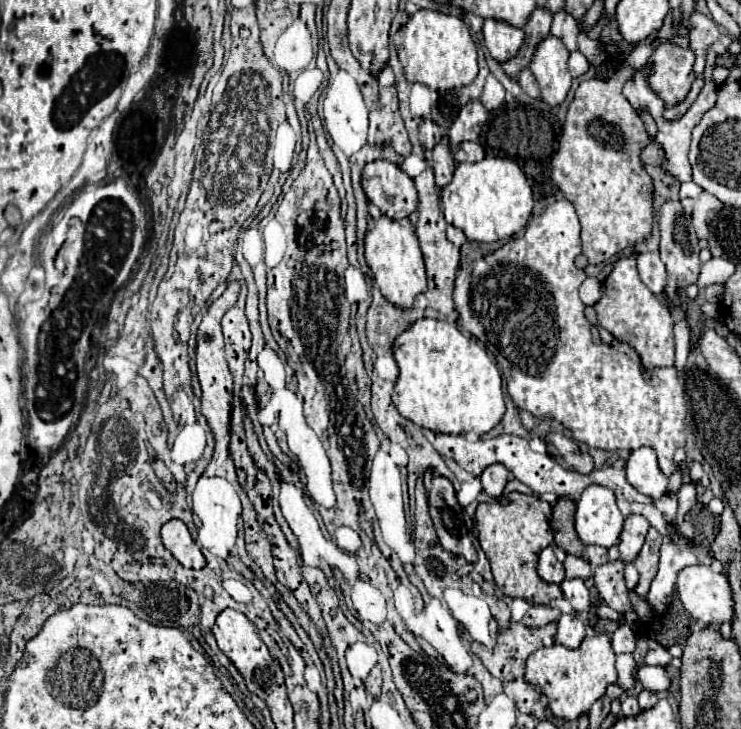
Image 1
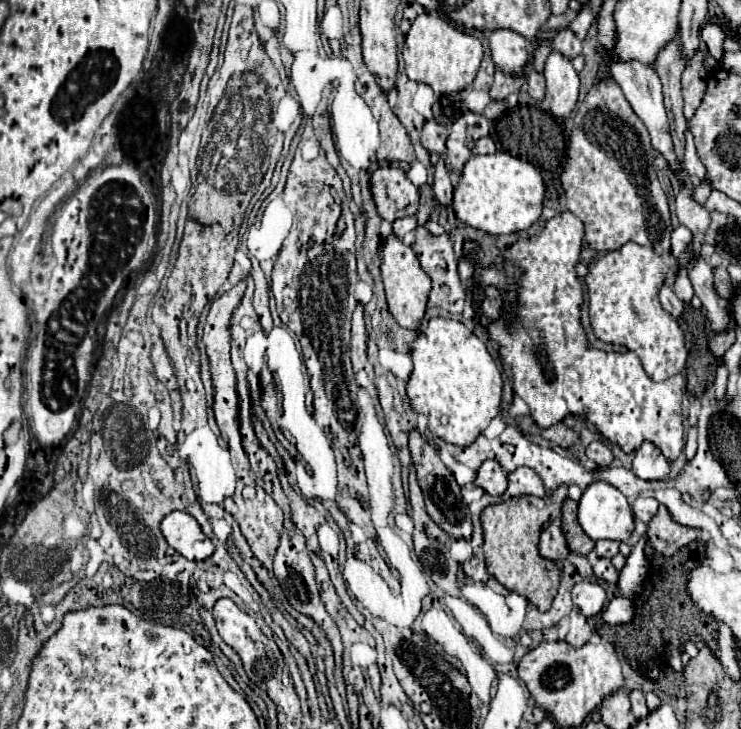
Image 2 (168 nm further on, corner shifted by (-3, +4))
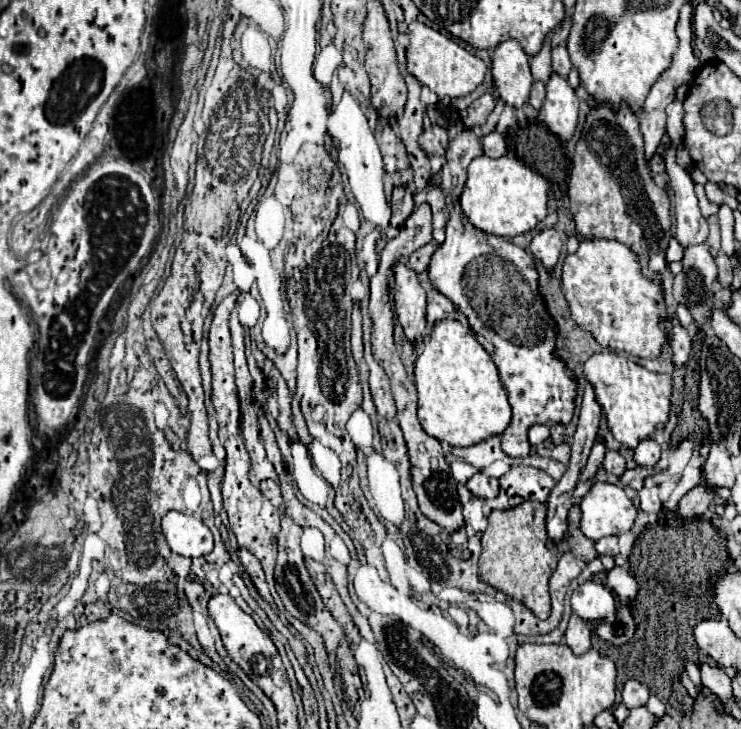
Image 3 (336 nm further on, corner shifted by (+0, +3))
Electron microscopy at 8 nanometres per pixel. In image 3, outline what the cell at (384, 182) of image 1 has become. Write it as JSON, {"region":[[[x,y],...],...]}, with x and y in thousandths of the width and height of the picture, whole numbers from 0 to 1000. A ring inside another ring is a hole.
{"region":[[[532,258],[526,285],[529,285],[526,310],[540,313],[540,310],[548,305],[548,299],[556,294],[556,288],[559,288],[559,274],[556,274],[556,266],[553,266],[548,258]]]}

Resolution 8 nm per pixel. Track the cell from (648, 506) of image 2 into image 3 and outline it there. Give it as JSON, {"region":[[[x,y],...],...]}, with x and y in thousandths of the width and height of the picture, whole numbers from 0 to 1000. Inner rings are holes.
{"region":[[[872,667],[864,672],[864,697],[869,702],[891,702],[893,689],[888,683],[888,667]]]}

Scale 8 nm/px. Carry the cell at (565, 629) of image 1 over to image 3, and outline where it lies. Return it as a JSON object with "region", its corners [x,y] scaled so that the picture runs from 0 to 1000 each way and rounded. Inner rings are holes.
{"region":[[[772,842],[764,861],[764,883],[775,897],[788,897],[796,892],[796,861],[777,842]]]}

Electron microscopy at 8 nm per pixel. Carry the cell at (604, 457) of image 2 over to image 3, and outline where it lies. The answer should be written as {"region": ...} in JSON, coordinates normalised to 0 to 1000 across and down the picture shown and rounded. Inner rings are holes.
{"region":[[[821,617],[812,639],[815,639],[815,645],[818,645],[821,650],[829,650],[829,653],[837,656],[837,653],[845,647],[845,628],[842,628],[837,620]]]}

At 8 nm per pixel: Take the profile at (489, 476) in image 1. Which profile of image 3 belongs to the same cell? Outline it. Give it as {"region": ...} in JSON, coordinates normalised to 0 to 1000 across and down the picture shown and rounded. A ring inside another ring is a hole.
{"region":[[[642,647],[632,661],[629,661],[629,669],[640,678],[640,680],[648,680],[648,683],[669,683],[672,680],[672,658],[669,656],[661,656],[650,647]]]}

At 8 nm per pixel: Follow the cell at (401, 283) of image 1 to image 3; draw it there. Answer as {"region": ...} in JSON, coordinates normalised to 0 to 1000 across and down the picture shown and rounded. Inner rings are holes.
{"region":[[[534,362],[532,373],[534,436],[543,444],[548,464],[553,469],[564,469],[575,453],[575,401],[564,387],[561,373],[551,365]]]}

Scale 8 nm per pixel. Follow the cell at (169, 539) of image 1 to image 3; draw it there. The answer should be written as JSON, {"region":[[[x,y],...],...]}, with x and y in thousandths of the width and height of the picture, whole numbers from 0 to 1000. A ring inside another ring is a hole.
{"region":[[[232,700],[219,711],[219,730],[229,754],[243,763],[265,765],[286,757],[286,730],[262,708]]]}

